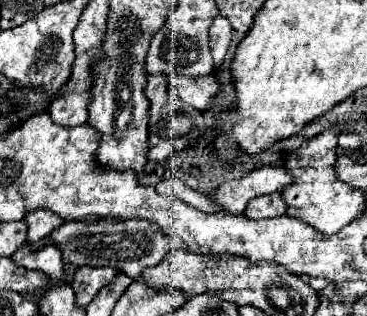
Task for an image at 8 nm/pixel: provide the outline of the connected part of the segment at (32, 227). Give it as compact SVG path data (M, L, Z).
M37 209L37 211L29 213L29 215L25 217L25 221L27 221L27 225L29 225L27 239L29 239L31 243L35 243L35 241L39 241L41 237L49 235L53 229L57 229L57 227L63 223L61 217L57 217L55 213L49 213L47 209Z

